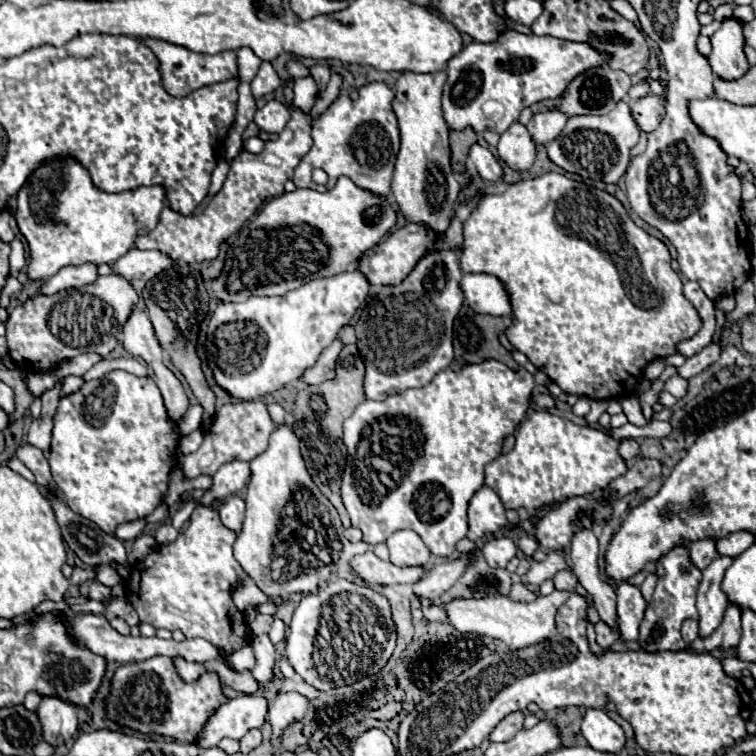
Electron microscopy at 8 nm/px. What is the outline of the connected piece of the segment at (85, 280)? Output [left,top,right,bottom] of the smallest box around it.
[36,264,98,296]

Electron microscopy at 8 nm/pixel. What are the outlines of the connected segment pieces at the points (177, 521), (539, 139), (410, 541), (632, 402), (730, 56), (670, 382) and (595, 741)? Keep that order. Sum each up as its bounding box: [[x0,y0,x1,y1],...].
[[171,502,196,530],[526,110,568,144],[386,530,430,566],[622,396,646,426],[708,18,750,80],[666,376,688,398],[580,708,626,754]]

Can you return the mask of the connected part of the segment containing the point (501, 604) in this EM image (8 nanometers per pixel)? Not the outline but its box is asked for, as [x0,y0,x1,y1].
[446,590,570,648]

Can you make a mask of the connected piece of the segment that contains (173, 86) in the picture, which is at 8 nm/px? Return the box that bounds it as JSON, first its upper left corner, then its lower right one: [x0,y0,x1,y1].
[144,38,238,98]

